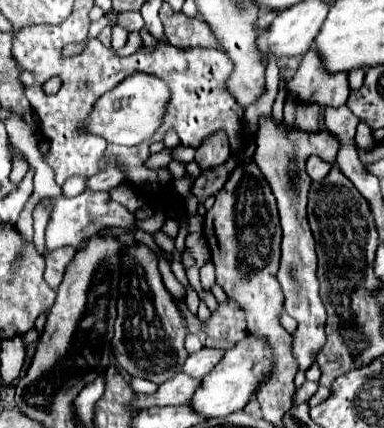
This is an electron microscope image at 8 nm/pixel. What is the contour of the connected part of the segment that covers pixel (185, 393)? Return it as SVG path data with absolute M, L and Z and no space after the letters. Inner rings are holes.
M176 374L174 378L162 382L154 394L134 394L130 400L130 406L134 410L150 408L150 406L180 406L188 404L192 394L198 388L198 380L186 376L186 374Z

